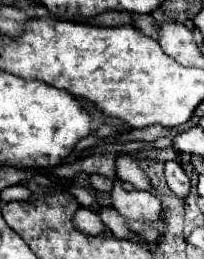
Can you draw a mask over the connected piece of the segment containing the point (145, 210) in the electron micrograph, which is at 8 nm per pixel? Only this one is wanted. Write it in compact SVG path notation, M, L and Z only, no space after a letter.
M116 175L110 196L112 206L130 220L158 220L158 214L162 210L160 200L152 192L126 192L122 188L122 181Z

